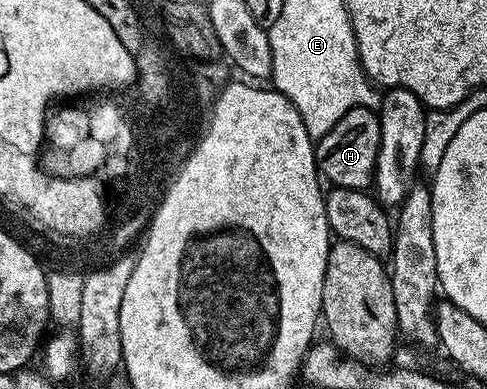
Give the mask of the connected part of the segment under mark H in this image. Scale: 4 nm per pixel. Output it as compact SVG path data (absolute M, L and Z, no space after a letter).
M355 108L342 118L315 145L316 167L329 185L338 188L368 190L373 187L376 175L376 159L380 149L380 117L373 109Z

